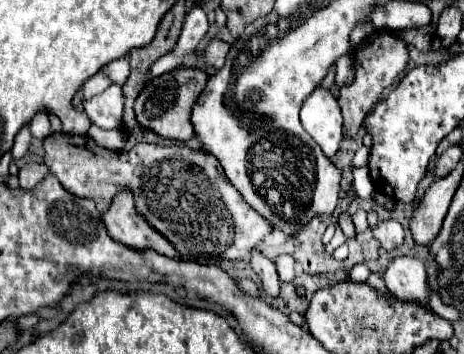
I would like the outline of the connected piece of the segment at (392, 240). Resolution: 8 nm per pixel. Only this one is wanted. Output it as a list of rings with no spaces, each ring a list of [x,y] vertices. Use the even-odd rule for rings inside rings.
[[[369,215],[369,227],[373,231],[373,237],[381,243],[381,247],[387,251],[393,251],[397,245],[402,245],[405,231],[399,221],[395,219],[387,219],[387,221],[379,221],[373,215]]]

